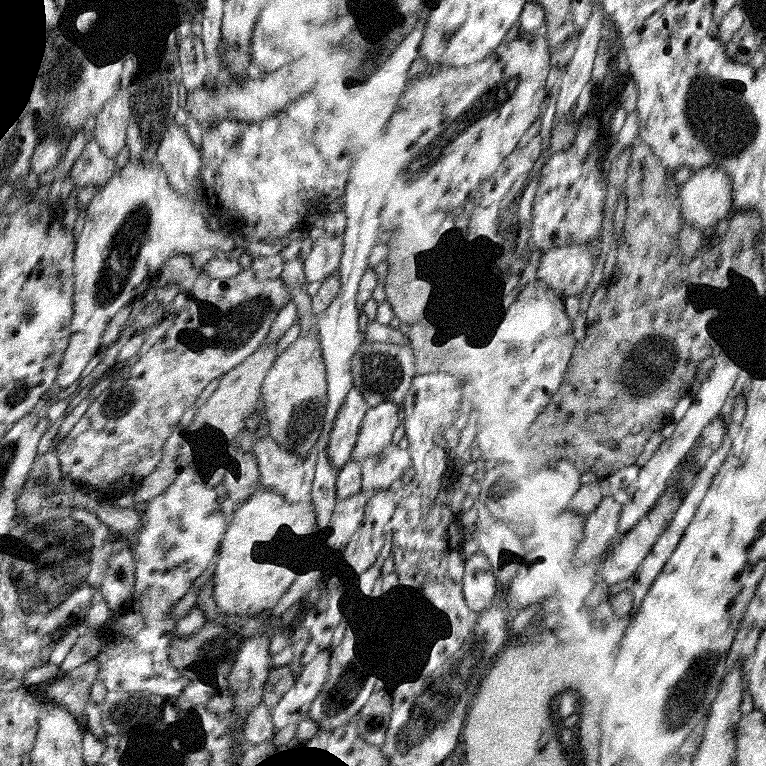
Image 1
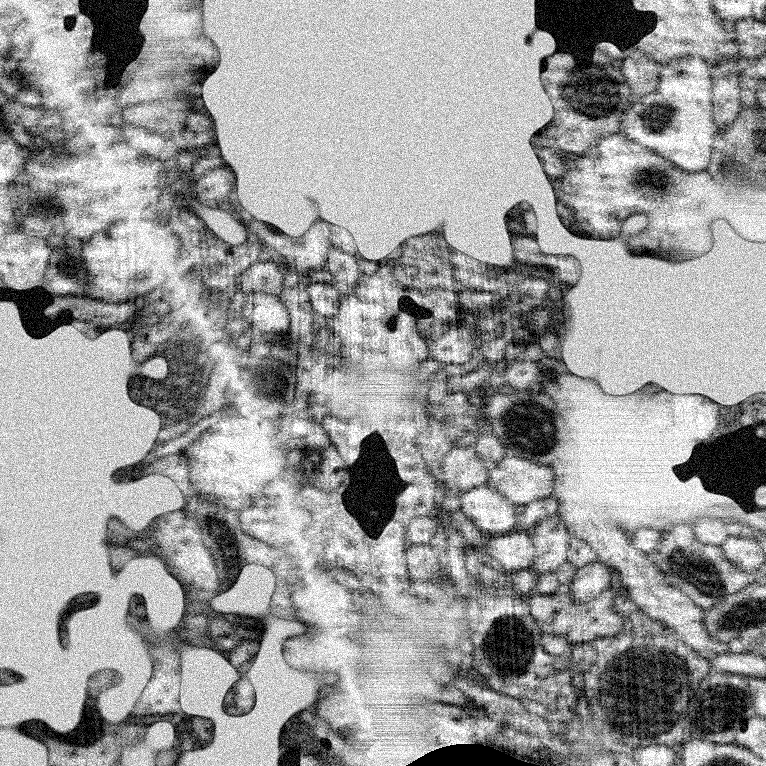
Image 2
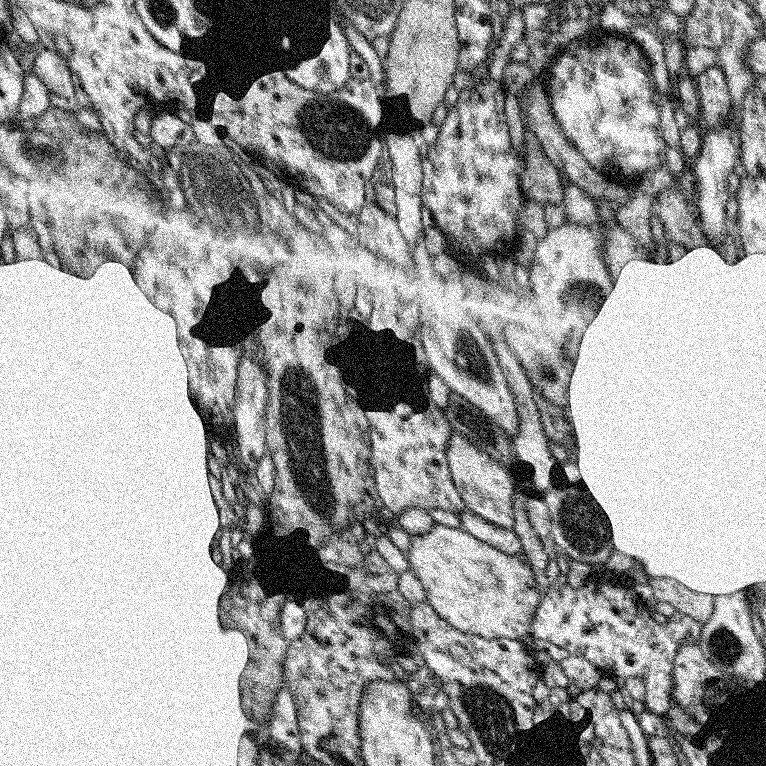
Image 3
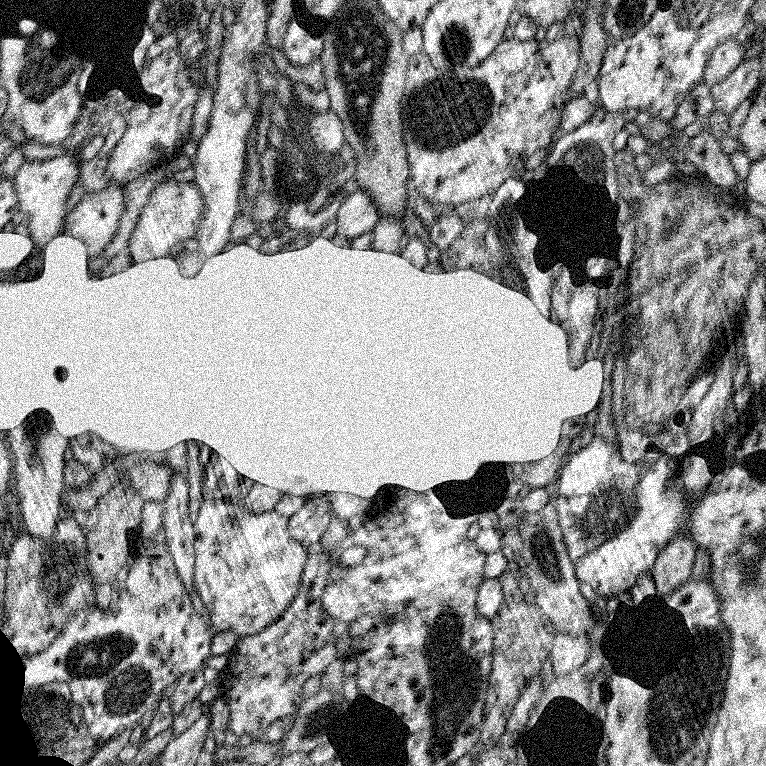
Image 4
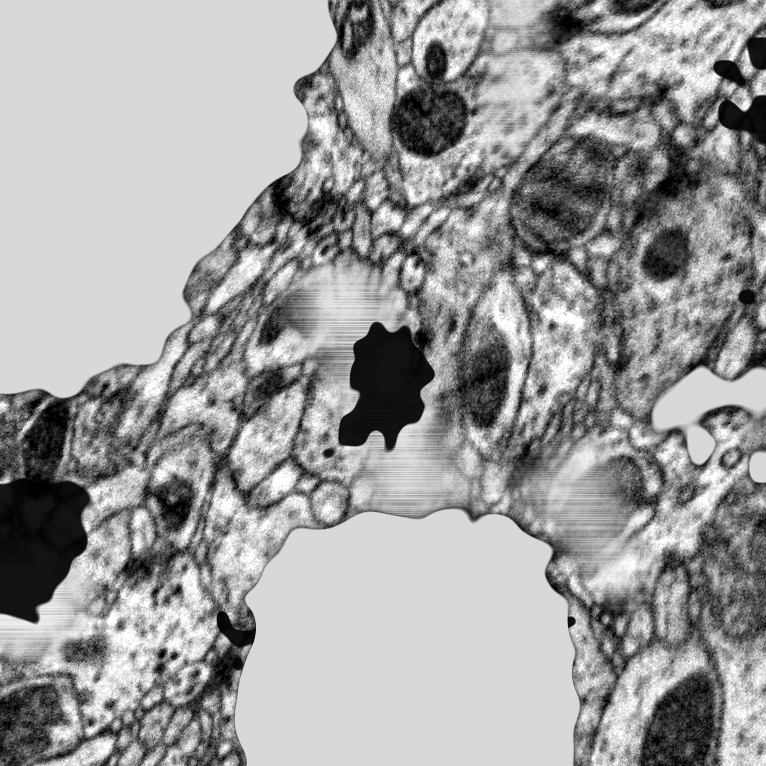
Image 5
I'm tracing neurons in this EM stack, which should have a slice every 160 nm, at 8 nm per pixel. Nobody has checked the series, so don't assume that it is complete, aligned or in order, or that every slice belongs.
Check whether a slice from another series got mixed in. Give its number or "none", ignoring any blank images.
2

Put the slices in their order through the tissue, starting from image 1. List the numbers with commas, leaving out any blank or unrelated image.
1, 4, 5, 3

